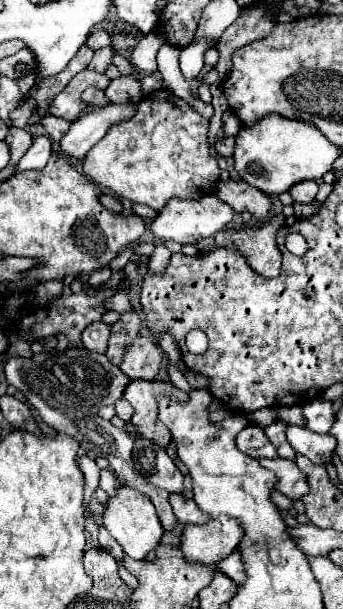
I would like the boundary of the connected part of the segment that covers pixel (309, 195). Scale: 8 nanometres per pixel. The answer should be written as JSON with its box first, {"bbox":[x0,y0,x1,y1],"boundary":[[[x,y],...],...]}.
{"bbox":[290,181,318,203],"boundary":[[[302,181],[302,183],[296,183],[292,189],[290,189],[290,195],[296,203],[312,203],[316,199],[316,193],[318,193],[318,185],[314,181]]]}

